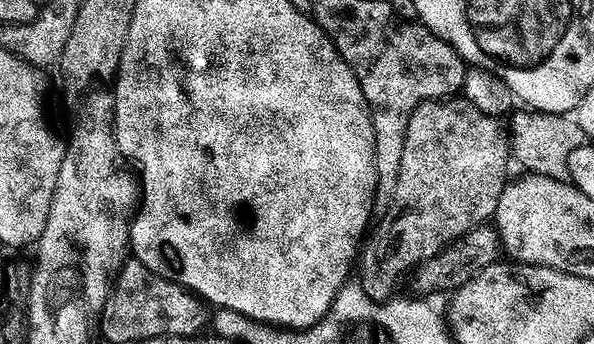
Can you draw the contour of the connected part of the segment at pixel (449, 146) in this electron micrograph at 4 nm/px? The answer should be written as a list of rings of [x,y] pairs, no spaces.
[[[442,98],[439,100],[424,100],[418,108],[411,114],[411,118],[407,122],[407,134],[403,138],[403,158],[399,162],[399,182],[395,186],[395,194],[393,195],[393,207],[390,211],[384,213],[380,217],[381,225],[377,229],[372,229],[371,235],[368,237],[367,243],[360,249],[359,252],[359,279],[367,294],[371,299],[377,301],[388,301],[394,295],[395,289],[393,287],[397,284],[397,279],[406,272],[412,273],[417,265],[422,264],[425,260],[430,260],[432,256],[437,256],[442,248],[449,247],[454,240],[459,239],[460,236],[468,234],[472,228],[484,225],[485,220],[496,213],[499,206],[499,198],[503,194],[505,185],[507,183],[507,175],[505,171],[511,165],[510,155],[510,137],[507,135],[506,129],[501,129],[502,121],[496,116],[488,116],[483,114],[483,110],[471,106],[471,102],[467,102],[463,98]]]

